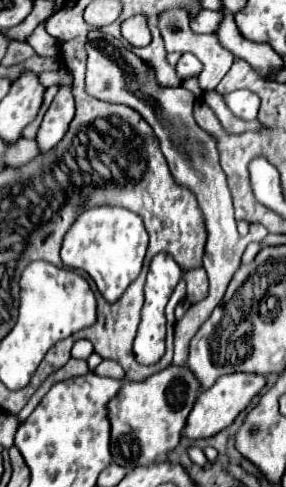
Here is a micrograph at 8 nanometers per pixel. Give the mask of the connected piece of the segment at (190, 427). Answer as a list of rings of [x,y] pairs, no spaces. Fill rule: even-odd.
[[[230,373],[226,377],[220,377],[212,389],[200,393],[200,397],[196,399],[194,409],[188,415],[188,425],[186,425],[186,437],[190,441],[196,439],[208,439],[214,437],[216,433],[220,433],[222,429],[230,427],[234,423],[234,419],[238,417],[238,413],[242,413],[250,401],[262,391],[262,387],[266,385],[266,377],[264,375],[254,375],[254,373]]]

